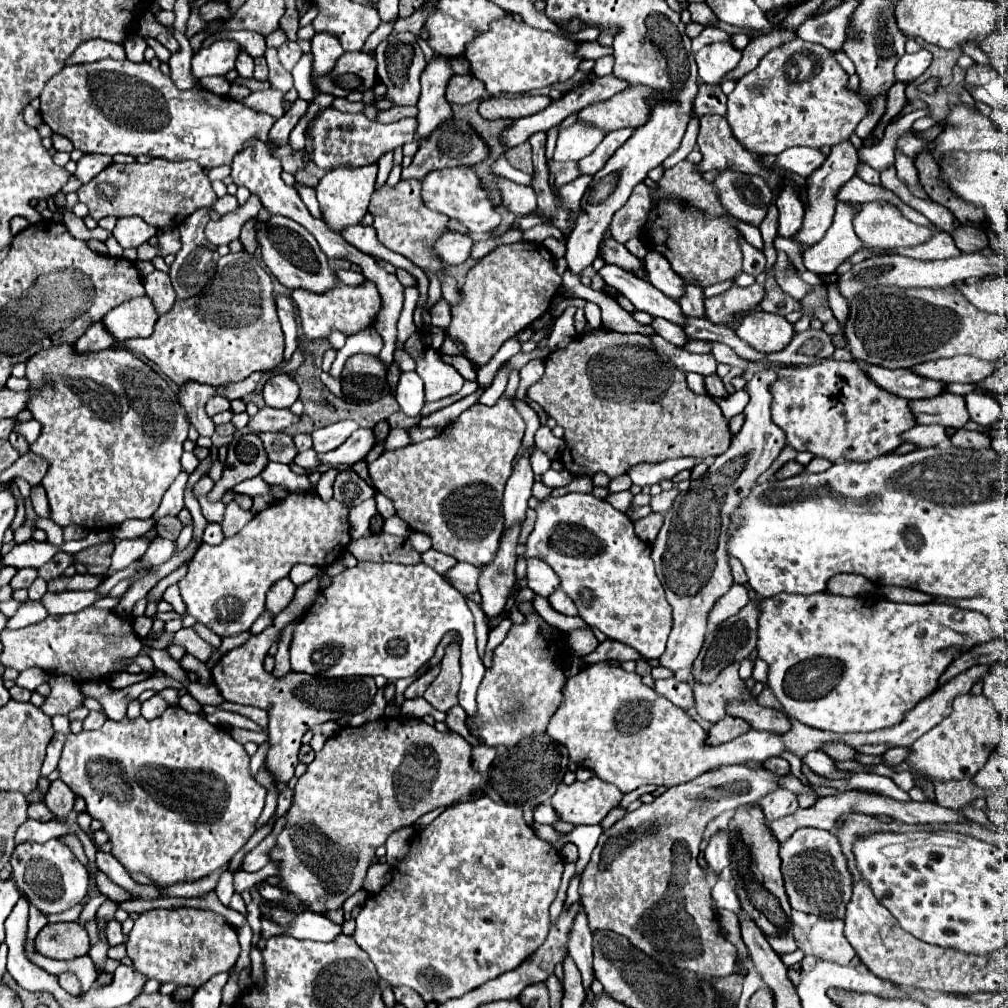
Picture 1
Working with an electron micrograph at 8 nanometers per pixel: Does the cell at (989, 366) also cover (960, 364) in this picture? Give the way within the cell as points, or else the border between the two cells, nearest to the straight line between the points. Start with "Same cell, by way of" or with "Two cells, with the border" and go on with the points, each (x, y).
Same cell, by way of (975, 366)

